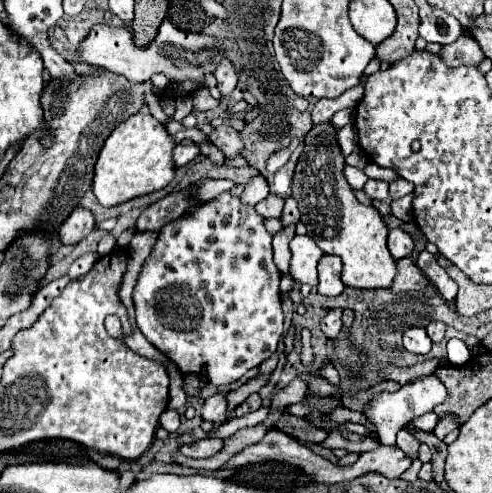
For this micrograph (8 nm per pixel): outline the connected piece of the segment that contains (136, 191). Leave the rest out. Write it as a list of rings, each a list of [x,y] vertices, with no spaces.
[[[137,112],[135,116],[129,116],[111,132],[99,152],[93,178],[93,194],[99,204],[111,208],[165,188],[175,178],[173,148],[173,138],[151,114]]]

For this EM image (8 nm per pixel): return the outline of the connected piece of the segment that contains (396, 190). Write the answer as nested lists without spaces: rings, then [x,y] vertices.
[[[395,178],[395,180],[389,182],[389,196],[391,196],[393,200],[403,198],[403,196],[409,194],[409,192],[413,192],[413,184],[407,182],[407,180],[403,180],[403,178]]]

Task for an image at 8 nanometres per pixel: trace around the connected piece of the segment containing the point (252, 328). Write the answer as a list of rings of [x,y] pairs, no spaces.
[[[229,192],[219,194],[217,198],[205,202],[201,208],[197,208],[195,212],[179,216],[179,218],[167,222],[165,226],[161,226],[155,248],[151,250],[151,254],[143,262],[141,272],[137,276],[137,284],[133,288],[133,304],[135,304],[135,314],[137,314],[137,326],[143,332],[143,336],[159,352],[163,352],[167,358],[171,358],[171,362],[175,362],[177,368],[185,376],[189,376],[189,374],[203,376],[209,386],[219,388],[223,384],[231,384],[231,382],[237,382],[239,378],[243,378],[247,370],[259,366],[263,360],[267,360],[277,350],[277,344],[283,336],[283,310],[281,310],[281,292],[279,292],[281,274],[279,274],[277,266],[273,264],[273,248],[271,248],[271,238],[273,236],[267,232],[263,222],[265,222],[265,218],[259,216],[253,206],[243,204],[237,196],[231,196]]]

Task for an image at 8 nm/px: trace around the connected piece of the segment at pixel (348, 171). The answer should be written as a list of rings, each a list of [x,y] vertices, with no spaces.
[[[349,165],[344,168],[343,174],[353,189],[362,189],[368,180],[368,177],[362,170]]]

